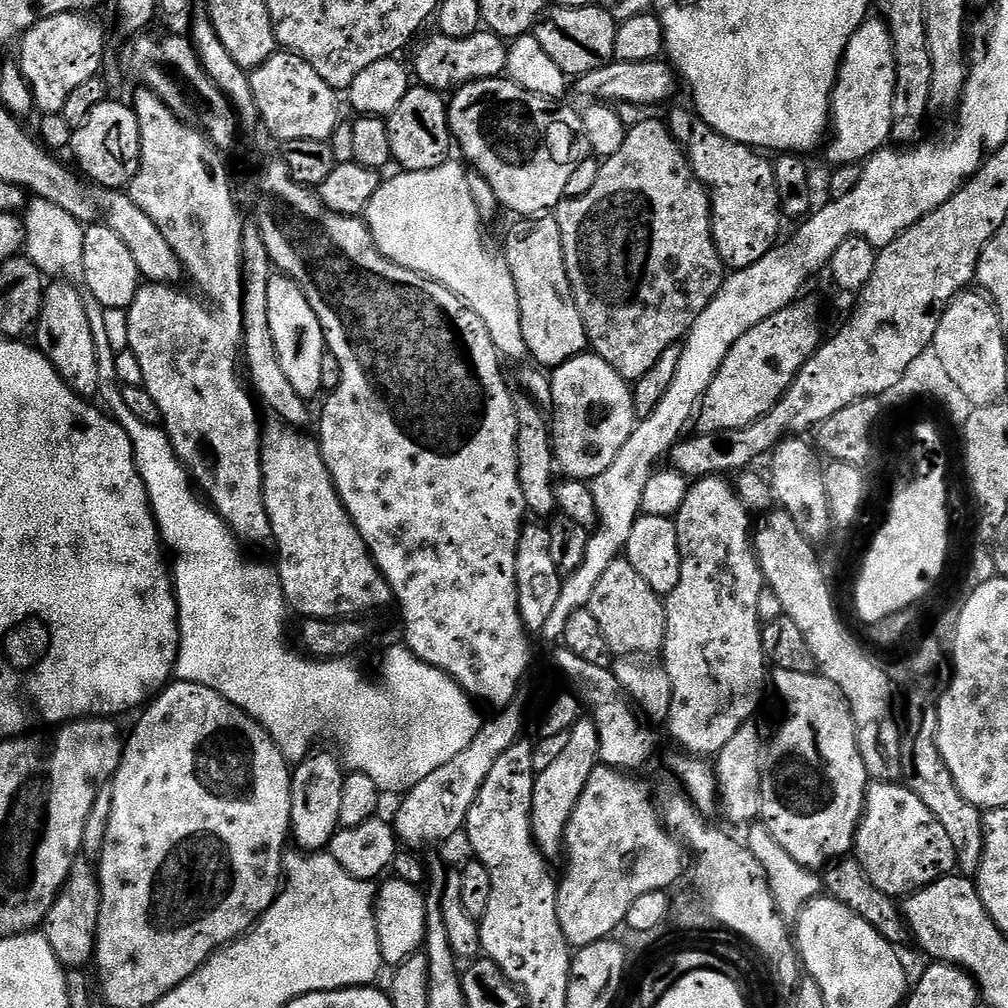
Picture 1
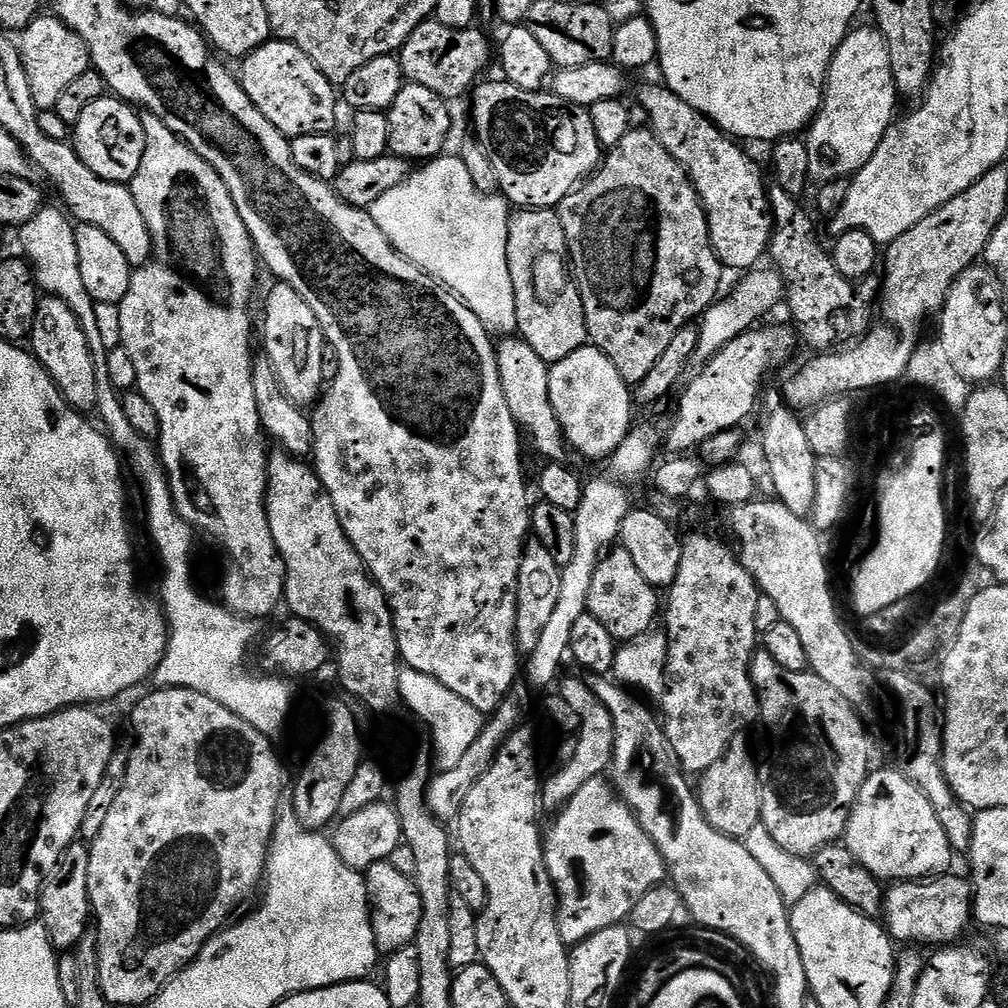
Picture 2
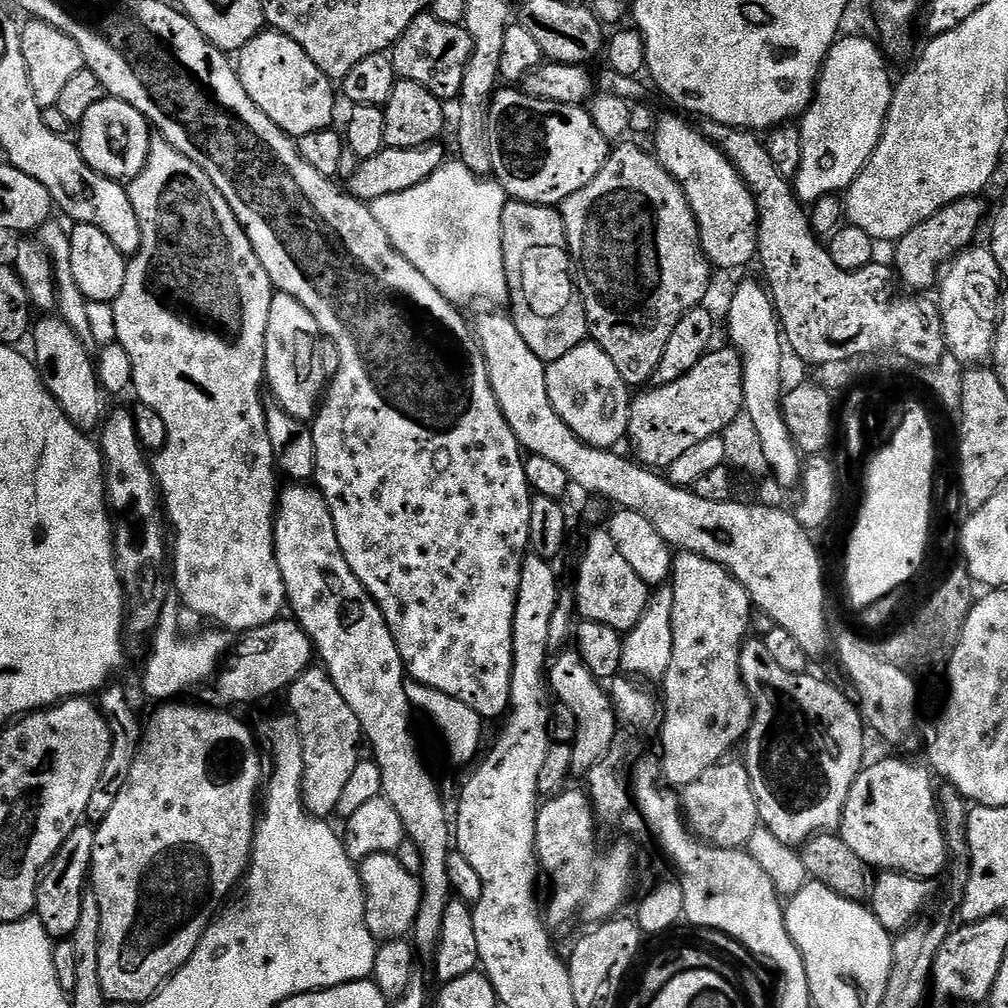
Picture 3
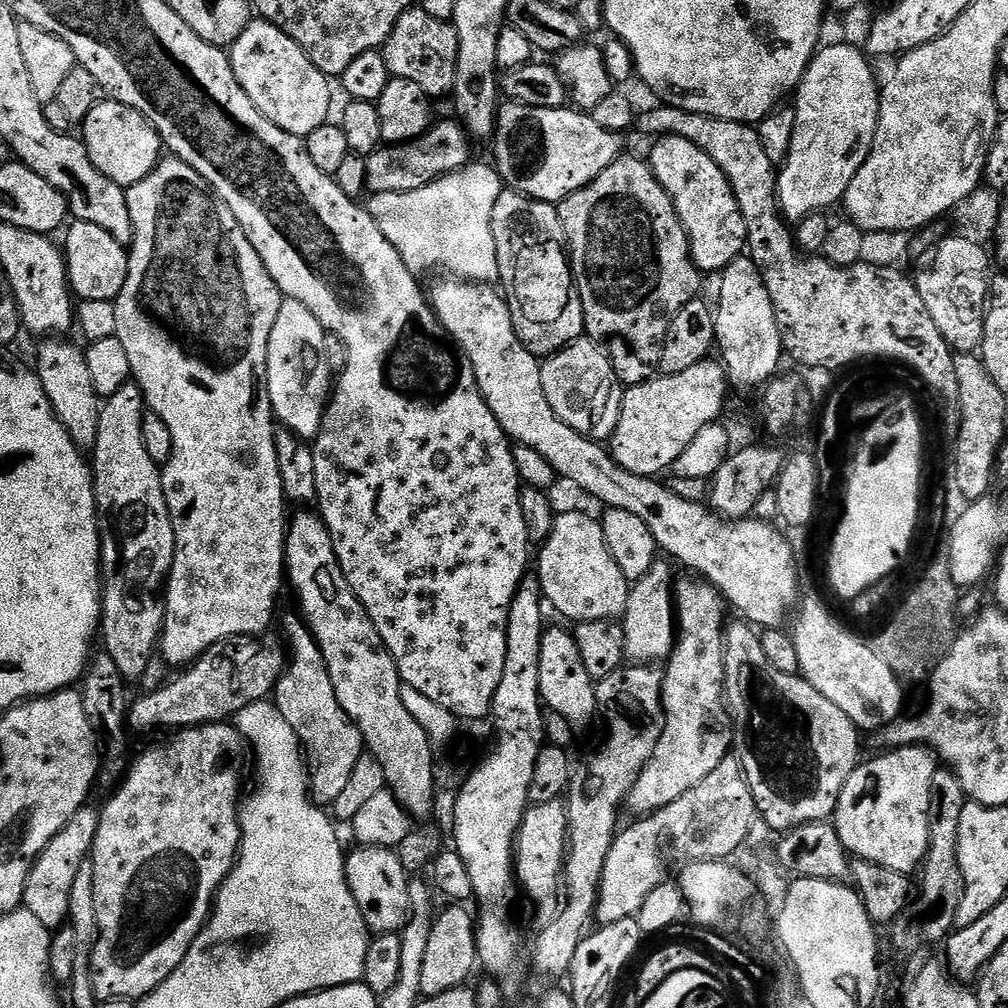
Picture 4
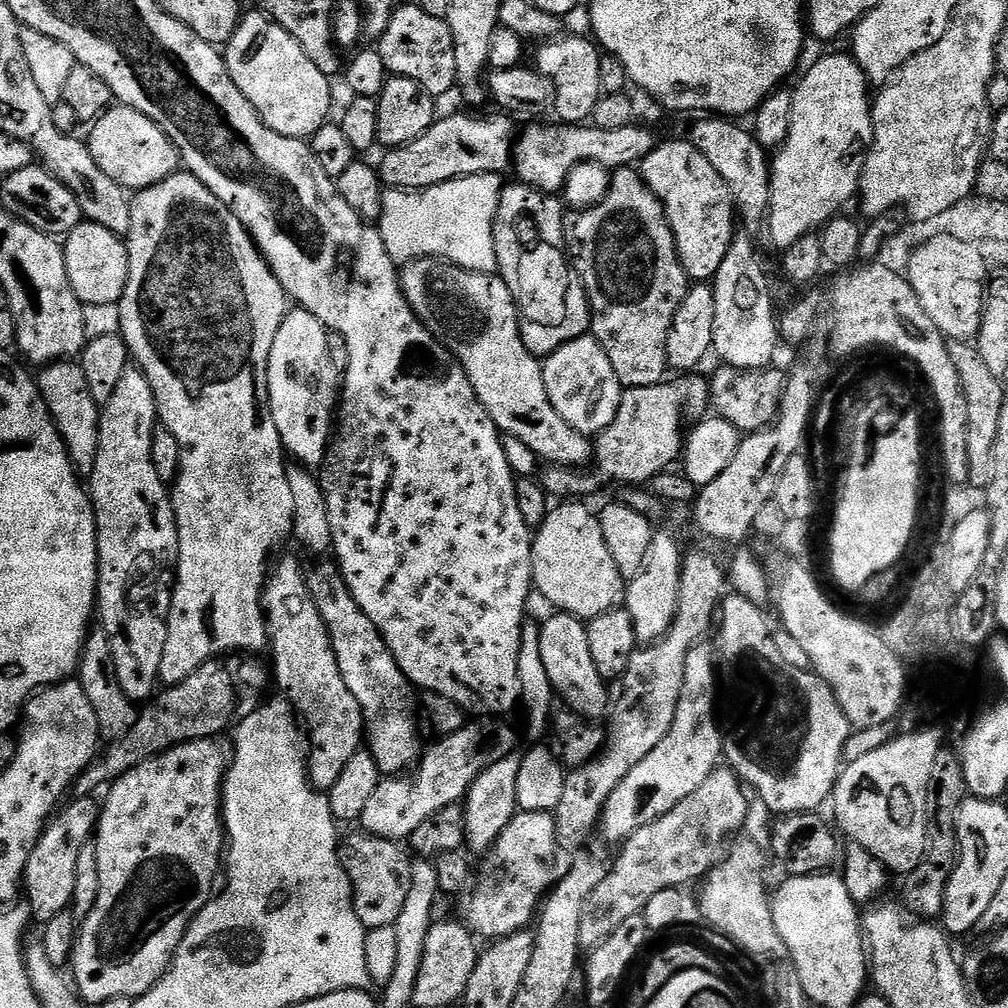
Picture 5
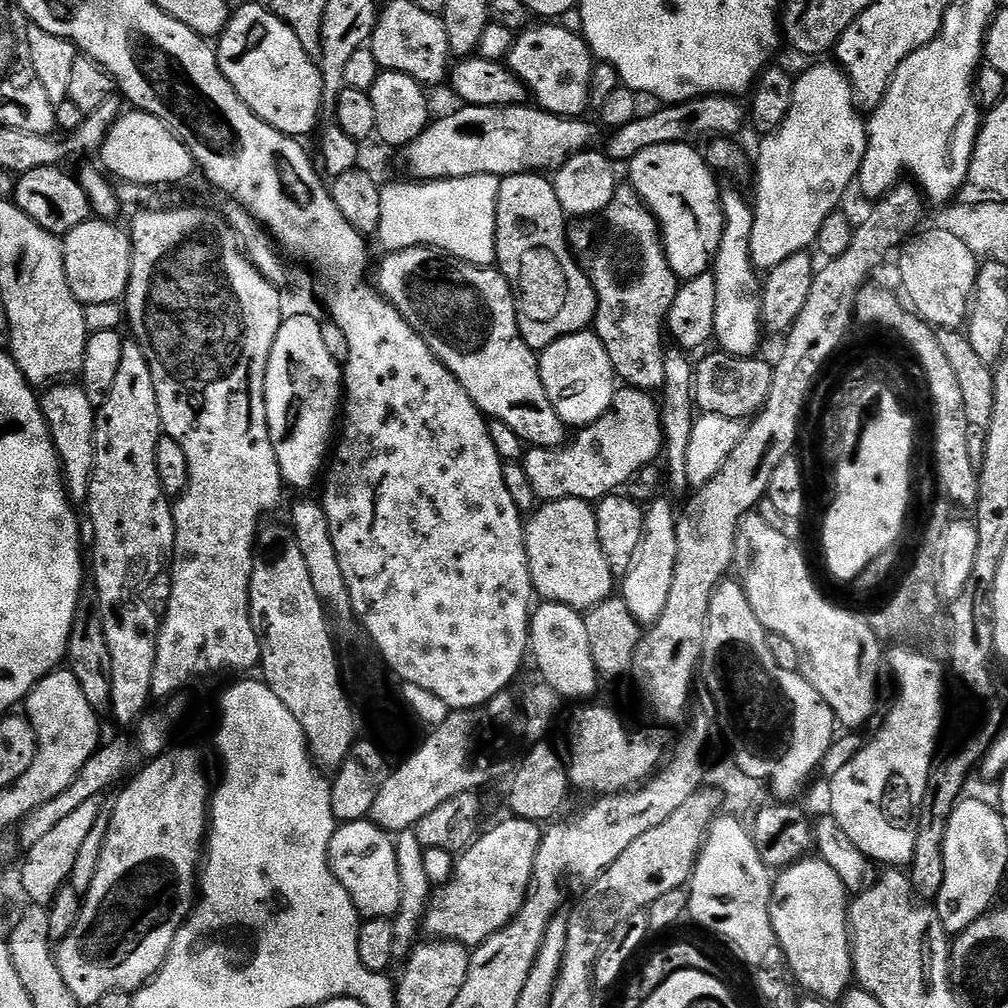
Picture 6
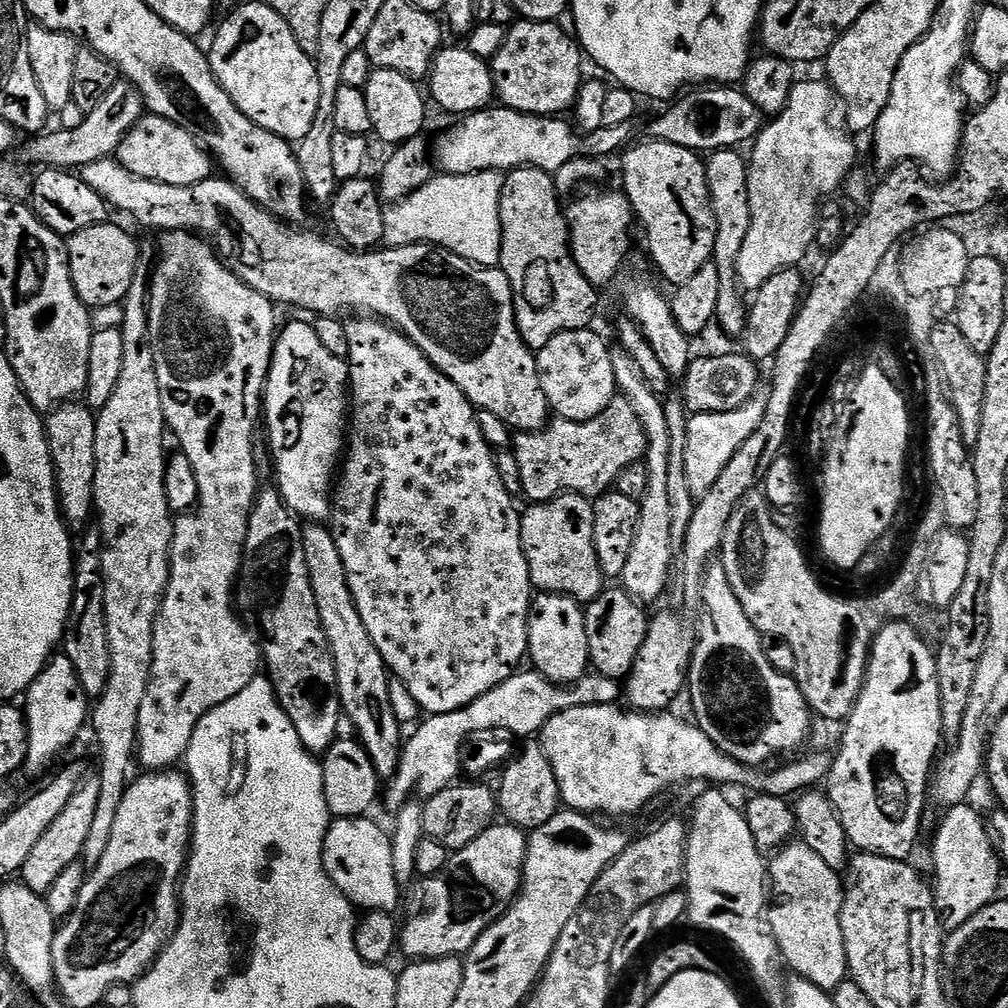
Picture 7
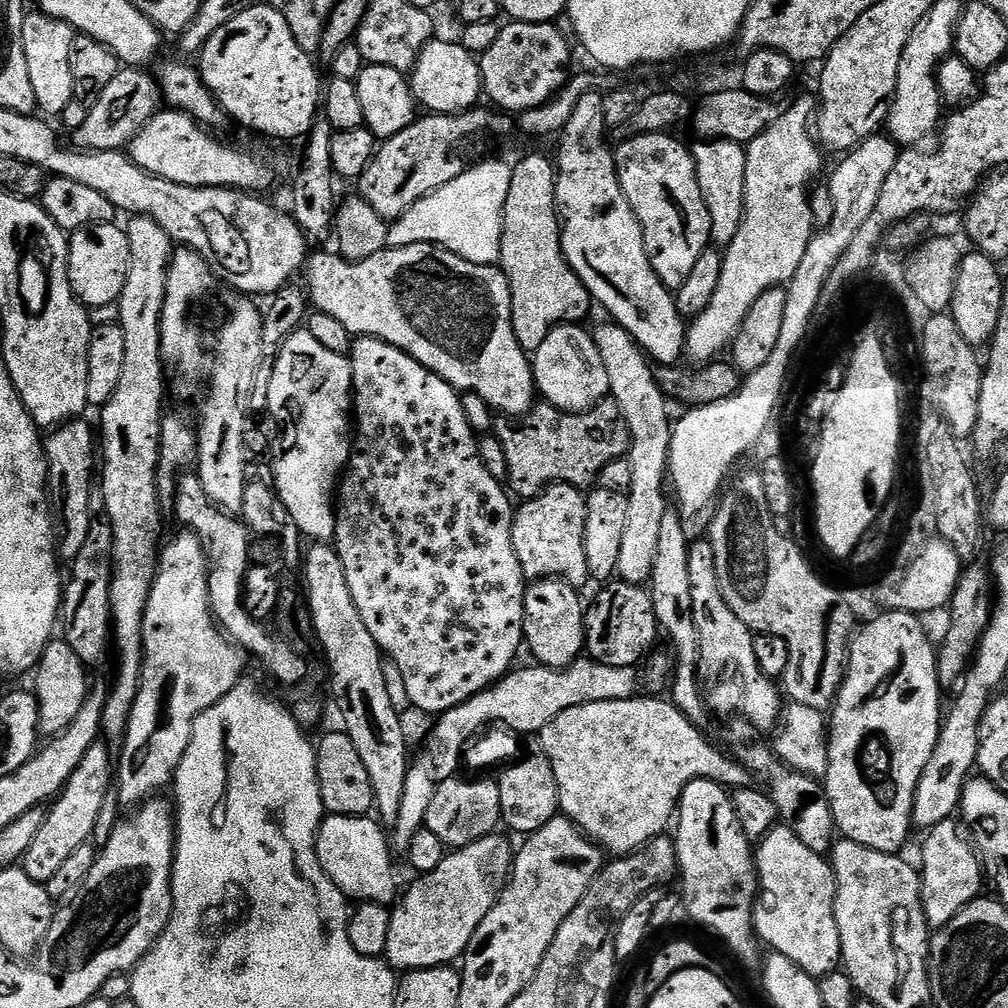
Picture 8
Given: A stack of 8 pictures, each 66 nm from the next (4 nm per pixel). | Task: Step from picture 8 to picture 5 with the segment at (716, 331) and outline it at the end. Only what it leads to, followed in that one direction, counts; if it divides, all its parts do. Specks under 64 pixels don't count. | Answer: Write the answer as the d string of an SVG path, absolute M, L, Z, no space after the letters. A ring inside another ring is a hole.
M836 52L833 56L824 56L821 60L816 60L808 68L808 73L800 80L800 85L794 88L794 114L790 118L790 134L786 142L771 157L770 167L772 170L772 189L770 190L770 206L768 207L768 219L766 221L766 233L772 239L772 244L777 250L783 250L794 246L803 236L815 233L824 227L833 216L843 213L844 208L859 193L860 175L864 169L864 160L868 157L868 149L872 146L872 105L873 101L868 100L868 87L870 81L864 75L863 70L858 66L858 62L853 60L851 55Z

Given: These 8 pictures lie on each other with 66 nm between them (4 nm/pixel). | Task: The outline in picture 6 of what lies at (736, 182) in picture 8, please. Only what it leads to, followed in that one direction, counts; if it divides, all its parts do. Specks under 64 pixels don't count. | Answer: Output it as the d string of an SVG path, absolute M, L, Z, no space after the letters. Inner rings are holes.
M721 191L724 229L722 242L714 261L714 275L718 286L718 306L714 310L715 343L720 343L730 356L756 356L762 329L760 326L760 293L762 280L752 265L750 234L754 234L754 208L744 201L740 192Z

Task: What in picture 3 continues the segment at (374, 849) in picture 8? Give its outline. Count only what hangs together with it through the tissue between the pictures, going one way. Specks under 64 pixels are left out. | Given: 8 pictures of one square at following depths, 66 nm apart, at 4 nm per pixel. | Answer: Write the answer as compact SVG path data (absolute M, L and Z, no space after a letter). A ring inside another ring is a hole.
M374 854L370 858L359 861L358 871L364 887L364 913L366 926L377 942L399 940L411 933L414 922L418 918L420 905L420 881L417 876L410 874L398 862L395 854Z

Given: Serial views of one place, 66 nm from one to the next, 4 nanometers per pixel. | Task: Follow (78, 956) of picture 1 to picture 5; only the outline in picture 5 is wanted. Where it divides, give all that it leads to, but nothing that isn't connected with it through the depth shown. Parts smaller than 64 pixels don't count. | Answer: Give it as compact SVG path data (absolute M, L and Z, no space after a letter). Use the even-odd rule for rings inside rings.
M76 798L73 801L69 808L61 807L51 817L26 862L22 892L23 895L28 895L26 903L29 913L35 919L37 916L40 922L47 922L55 915L71 909L78 850L82 850L82 846L86 846L93 839L96 825L100 823L101 805L97 801L95 804L95 799Z

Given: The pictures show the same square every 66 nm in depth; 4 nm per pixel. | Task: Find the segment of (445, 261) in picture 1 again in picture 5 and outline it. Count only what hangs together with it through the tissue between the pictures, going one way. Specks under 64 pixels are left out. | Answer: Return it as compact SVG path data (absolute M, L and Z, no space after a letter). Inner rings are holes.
M487 172L423 190L385 191L378 227L388 257L400 266L414 260L435 258L456 264L465 272L495 273L492 227L496 221L501 187L501 173Z

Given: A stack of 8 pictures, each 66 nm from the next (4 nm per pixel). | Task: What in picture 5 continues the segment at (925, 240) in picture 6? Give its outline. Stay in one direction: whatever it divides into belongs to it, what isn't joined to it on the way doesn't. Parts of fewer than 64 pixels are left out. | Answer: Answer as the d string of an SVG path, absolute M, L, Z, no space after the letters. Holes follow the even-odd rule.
M936 237L914 250L910 256L908 272L922 310L930 314L930 322L938 326L940 333L949 341L975 341L984 309L985 281L990 275L983 253L975 246L958 242L955 238Z

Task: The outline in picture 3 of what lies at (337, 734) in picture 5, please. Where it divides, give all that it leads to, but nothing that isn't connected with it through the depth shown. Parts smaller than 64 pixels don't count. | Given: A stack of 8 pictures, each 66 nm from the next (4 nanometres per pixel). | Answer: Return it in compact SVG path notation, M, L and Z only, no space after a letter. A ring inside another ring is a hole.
M313 666L308 668L303 674L286 689L288 696L287 711L291 713L296 721L296 730L300 734L300 745L302 746L302 782L300 783L300 797L304 803L304 809L311 816L328 818L335 813L336 807L348 779L352 776L354 766L362 758L360 752L360 740L362 744L362 733L358 714L346 706L346 698L338 694L338 686L328 677L327 671L323 667Z

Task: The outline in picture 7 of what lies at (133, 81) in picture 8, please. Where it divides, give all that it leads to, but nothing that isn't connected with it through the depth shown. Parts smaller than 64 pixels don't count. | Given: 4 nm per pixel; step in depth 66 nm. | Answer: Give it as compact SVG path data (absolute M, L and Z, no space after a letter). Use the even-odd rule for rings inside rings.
M121 82L102 98L94 110L90 110L84 117L82 126L75 130L66 130L57 127L56 132L41 131L19 145L19 159L29 166L46 168L63 168L65 170L79 170L85 168L90 162L98 162L115 157L122 138L126 138L129 130L146 115L144 99L135 86L127 82Z

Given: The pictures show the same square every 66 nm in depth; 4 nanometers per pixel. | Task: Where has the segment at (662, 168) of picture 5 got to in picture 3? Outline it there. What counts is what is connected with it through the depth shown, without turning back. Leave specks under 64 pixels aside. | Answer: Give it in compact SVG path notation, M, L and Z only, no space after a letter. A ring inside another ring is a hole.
M661 115L657 119L654 133L654 139L656 139L654 155L659 160L660 165L682 186L682 190L690 202L690 210L698 222L700 245L709 264L716 270L720 270L720 268L744 268L748 263L753 263L756 260L756 243L760 229L760 219L752 191L748 188L747 182L740 177L738 170L730 162L726 153L717 144L713 144L699 127L691 128L683 120L685 117L680 116Z

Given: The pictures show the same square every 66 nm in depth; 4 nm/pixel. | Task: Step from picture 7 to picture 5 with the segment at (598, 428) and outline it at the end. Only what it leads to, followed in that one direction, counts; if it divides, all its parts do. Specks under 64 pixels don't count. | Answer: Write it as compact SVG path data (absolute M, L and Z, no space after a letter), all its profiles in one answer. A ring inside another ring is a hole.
M684 374L679 378L669 379L667 382L661 382L654 386L642 386L641 388L624 388L620 394L620 405L618 414L614 422L606 430L602 430L594 440L594 464L596 460L596 476L588 477L584 470L576 468L562 468L559 466L545 467L542 483L545 492L552 498L584 498L587 492L592 492L599 486L600 480L617 480L624 486L644 486L647 485L654 474L669 471L672 464L681 459L682 445L685 443L685 433L680 433L680 423L687 416L696 416L700 418L709 411L710 408L710 384L707 379L704 380L700 374Z

